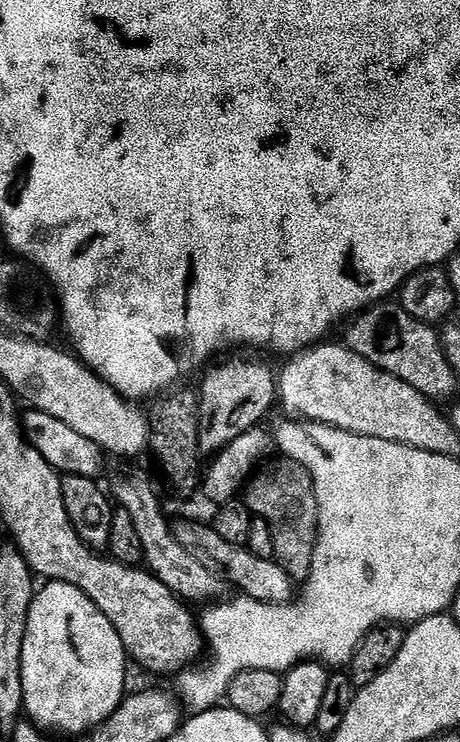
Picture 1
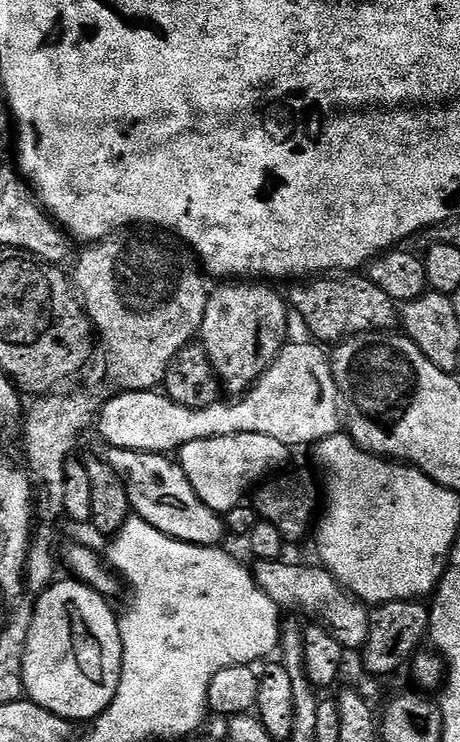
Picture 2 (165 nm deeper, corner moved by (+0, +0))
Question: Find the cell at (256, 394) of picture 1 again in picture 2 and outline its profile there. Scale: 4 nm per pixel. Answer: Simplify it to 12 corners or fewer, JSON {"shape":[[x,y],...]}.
{"shape":[[268,282],[208,294],[199,343],[240,398],[289,343]]}

